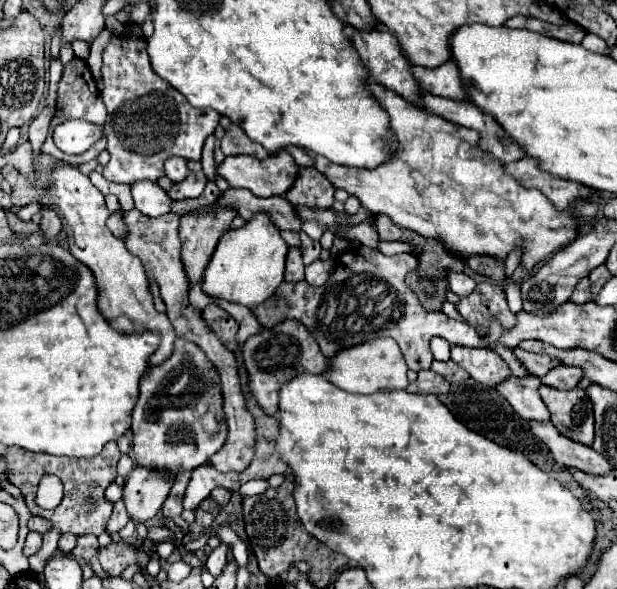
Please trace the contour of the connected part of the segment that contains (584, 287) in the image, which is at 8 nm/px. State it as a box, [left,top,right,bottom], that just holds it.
[572,278,592,304]

